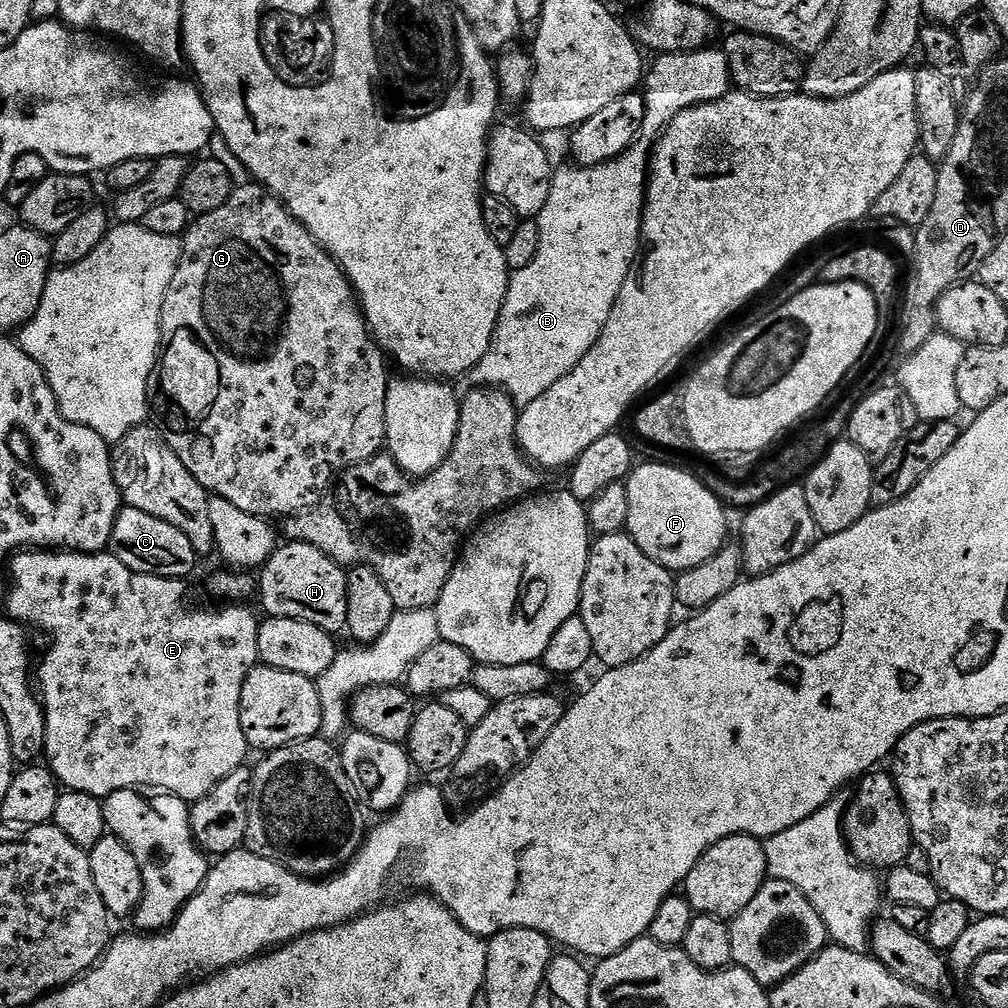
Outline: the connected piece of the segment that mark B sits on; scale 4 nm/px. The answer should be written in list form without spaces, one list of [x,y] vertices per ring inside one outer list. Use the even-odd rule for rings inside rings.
[[[641,138],[613,160],[589,168],[557,167],[553,171],[550,198],[546,198],[546,206],[542,206],[540,215],[535,217],[542,234],[538,255],[530,266],[522,266],[522,270],[509,275],[508,293],[490,350],[486,350],[482,362],[475,364],[466,377],[472,388],[503,388],[517,406],[523,406],[534,402],[534,398],[542,398],[558,378],[570,374],[570,370],[586,358],[590,346],[598,342],[606,318],[610,318],[610,310],[614,310],[614,302],[642,252],[640,231],[644,225],[653,147],[651,139]]]

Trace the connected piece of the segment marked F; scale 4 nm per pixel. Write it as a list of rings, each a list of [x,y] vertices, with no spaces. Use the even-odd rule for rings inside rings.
[[[644,464],[641,468],[640,465],[633,467],[628,473],[626,487],[627,535],[648,557],[669,572],[679,574],[694,566],[702,566],[702,562],[714,558],[729,539],[729,513],[703,479],[668,464]]]

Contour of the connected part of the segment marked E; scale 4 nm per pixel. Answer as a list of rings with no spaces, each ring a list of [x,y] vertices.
[[[21,550],[11,557],[10,569],[12,568],[12,576],[10,575],[10,587],[6,593],[8,599],[7,615],[15,620],[17,624],[41,628],[46,635],[52,639],[52,645],[48,648],[48,653],[40,660],[40,669],[35,669],[34,680],[38,685],[38,699],[44,706],[44,717],[46,718],[46,742],[44,743],[44,756],[46,757],[47,767],[51,768],[52,775],[67,791],[81,792],[82,794],[94,794],[98,797],[106,797],[114,794],[118,790],[126,790],[127,788],[135,788],[137,790],[155,790],[160,794],[169,796],[177,796],[186,802],[195,802],[201,800],[206,794],[210,794],[210,790],[214,790],[214,786],[218,786],[218,782],[222,782],[222,778],[226,778],[226,774],[234,774],[234,770],[245,767],[244,760],[250,755],[250,749],[246,742],[246,734],[242,734],[242,718],[240,717],[240,703],[242,702],[242,686],[246,682],[246,678],[250,674],[250,670],[257,667],[260,655],[258,654],[258,630],[261,621],[256,620],[254,613],[248,609],[248,606],[241,606],[239,603],[232,602],[227,606],[216,606],[220,608],[199,608],[192,601],[192,596],[188,593],[188,588],[183,579],[173,578],[170,576],[151,576],[150,574],[142,574],[130,570],[117,556],[103,552],[70,552],[67,550]]]

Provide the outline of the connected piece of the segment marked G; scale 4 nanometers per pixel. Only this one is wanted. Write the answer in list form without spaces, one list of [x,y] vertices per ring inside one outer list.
[[[255,182],[239,185],[233,191],[230,202],[226,202],[226,206],[218,206],[218,210],[214,210],[205,216],[196,216],[192,223],[189,224],[187,232],[182,237],[180,261],[176,267],[176,273],[170,282],[170,290],[166,290],[162,302],[160,338],[162,341],[162,355],[158,360],[158,384],[160,380],[161,390],[184,411],[184,416],[168,416],[165,418],[164,424],[162,423],[164,440],[172,447],[174,454],[178,454],[178,458],[182,458],[182,466],[186,466],[186,470],[190,470],[190,474],[194,474],[194,478],[198,478],[198,482],[208,493],[212,496],[226,498],[226,502],[234,502],[234,506],[238,506],[238,510],[259,518],[273,518],[272,516],[287,518],[296,515],[297,512],[309,511],[325,499],[326,493],[333,487],[334,481],[343,473],[345,468],[351,468],[353,464],[361,464],[370,458],[381,455],[386,444],[386,394],[388,393],[388,381],[390,379],[388,368],[384,365],[386,353],[377,344],[376,337],[372,335],[372,329],[368,327],[368,321],[364,318],[364,310],[360,306],[360,300],[357,298],[356,291],[352,288],[352,283],[348,280],[343,268],[324,249],[324,245],[312,237],[310,230],[306,230],[306,226],[302,226],[302,222],[294,219],[287,206],[277,196],[272,195],[264,185]]]

